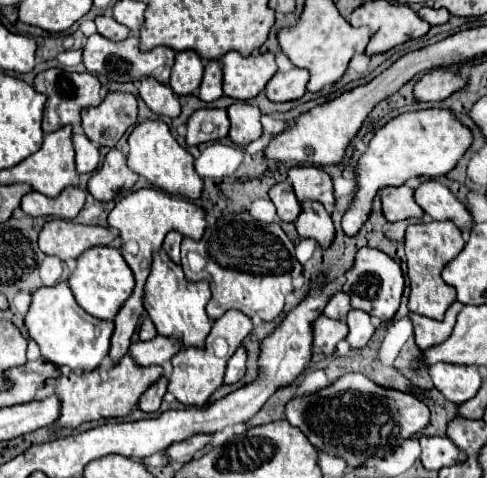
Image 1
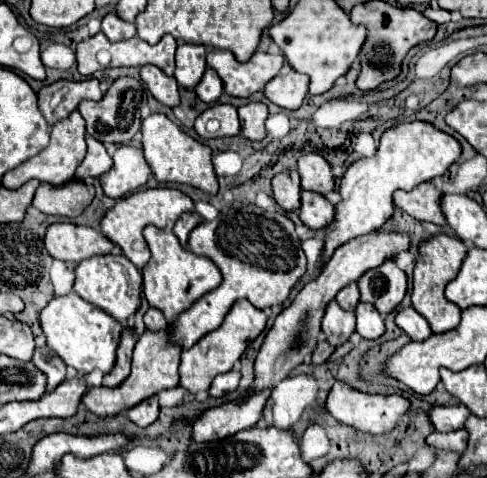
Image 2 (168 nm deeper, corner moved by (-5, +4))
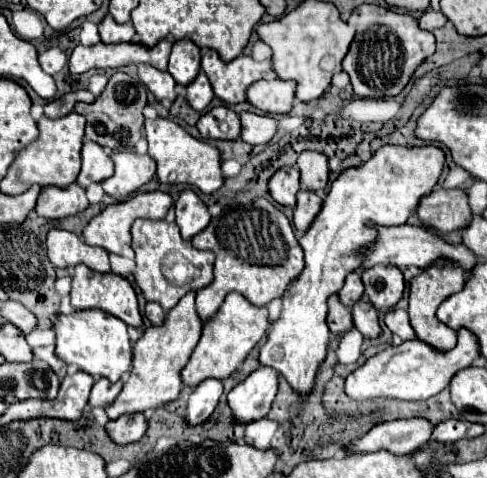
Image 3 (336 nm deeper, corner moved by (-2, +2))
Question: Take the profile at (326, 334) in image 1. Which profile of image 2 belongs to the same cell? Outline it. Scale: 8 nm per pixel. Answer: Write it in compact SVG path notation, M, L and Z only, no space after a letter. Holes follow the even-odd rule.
M332 300L326 306L326 314L322 320L322 332L326 336L326 340L330 342L330 346L340 346L344 344L350 334L356 330L356 316L354 312L346 312L342 310L336 300Z

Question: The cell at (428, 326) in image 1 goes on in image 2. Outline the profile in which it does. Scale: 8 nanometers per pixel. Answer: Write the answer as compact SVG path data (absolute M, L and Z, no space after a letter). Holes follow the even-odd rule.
M412 306L410 308L404 308L398 312L396 316L396 324L412 338L412 340L426 340L430 338L434 332L430 330L430 326L426 326L426 318L422 314L418 314Z

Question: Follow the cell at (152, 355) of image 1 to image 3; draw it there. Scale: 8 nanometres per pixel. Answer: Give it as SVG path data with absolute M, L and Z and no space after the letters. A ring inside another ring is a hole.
M267 198L225 208L191 242L195 248L211 250L217 256L213 282L197 292L197 314L203 322L219 310L225 296L233 290L255 306L267 306L273 298L281 298L289 282L303 270L303 250L293 236L293 226L279 206Z

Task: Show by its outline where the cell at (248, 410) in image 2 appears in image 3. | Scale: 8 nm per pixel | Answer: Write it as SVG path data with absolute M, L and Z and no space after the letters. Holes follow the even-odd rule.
M261 366L227 394L231 412L239 422L253 422L269 412L277 394L277 376L277 370Z

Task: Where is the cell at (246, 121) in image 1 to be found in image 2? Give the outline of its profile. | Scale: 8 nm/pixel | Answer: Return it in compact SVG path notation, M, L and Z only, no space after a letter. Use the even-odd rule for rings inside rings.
M248 102L238 108L242 130L240 134L248 140L262 140L266 136L264 120L268 118L268 108L262 102Z

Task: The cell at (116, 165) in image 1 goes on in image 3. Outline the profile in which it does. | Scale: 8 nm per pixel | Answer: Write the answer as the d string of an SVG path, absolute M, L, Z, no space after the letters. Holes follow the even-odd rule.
M113 152L111 160L115 162L115 174L101 184L103 190L117 200L137 192L155 174L155 160L149 154L139 156L135 152Z

